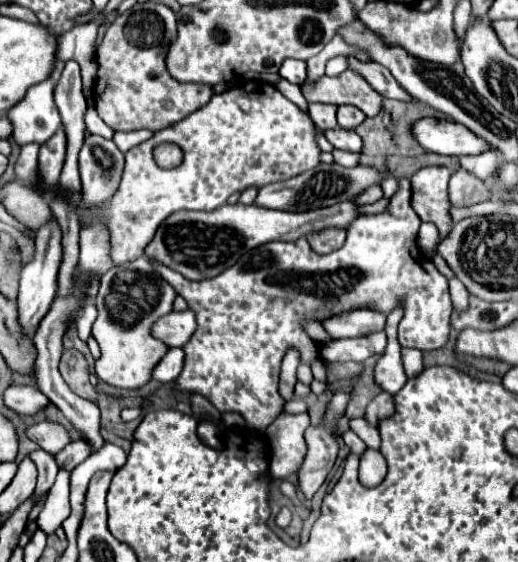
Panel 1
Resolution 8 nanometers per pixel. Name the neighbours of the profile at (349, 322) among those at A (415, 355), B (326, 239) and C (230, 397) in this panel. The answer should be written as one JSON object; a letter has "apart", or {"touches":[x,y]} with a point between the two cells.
{"A":"apart","B":"apart","C":{"touches":[354,310]}}

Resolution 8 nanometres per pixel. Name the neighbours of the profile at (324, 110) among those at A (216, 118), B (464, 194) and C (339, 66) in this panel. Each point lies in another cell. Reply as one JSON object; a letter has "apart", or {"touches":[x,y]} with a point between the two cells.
{"A":{"touches":[312,121]},"B":"apart","C":"apart"}

